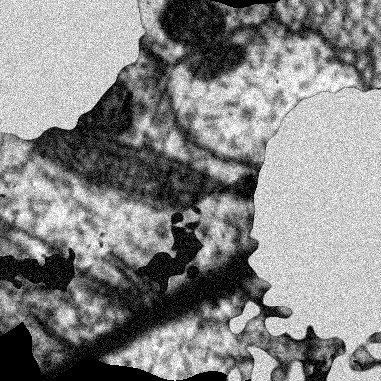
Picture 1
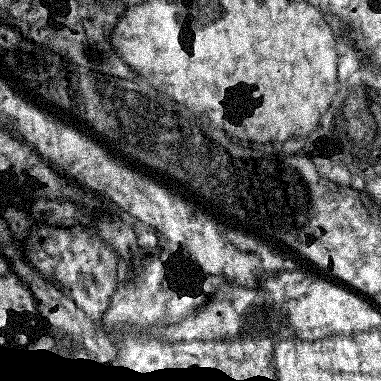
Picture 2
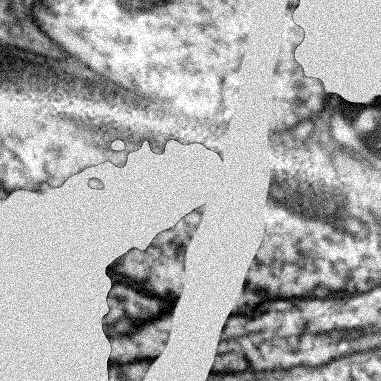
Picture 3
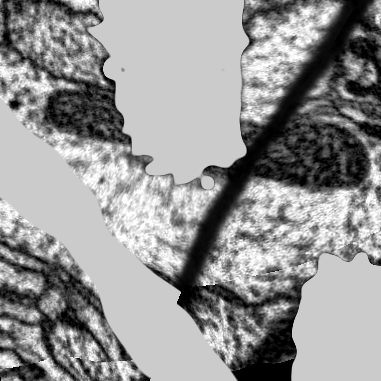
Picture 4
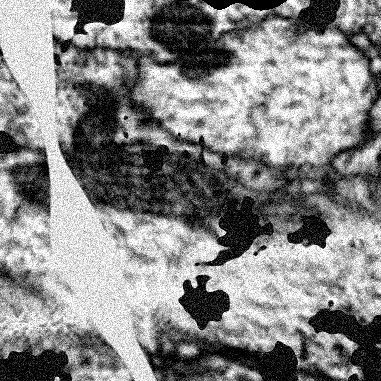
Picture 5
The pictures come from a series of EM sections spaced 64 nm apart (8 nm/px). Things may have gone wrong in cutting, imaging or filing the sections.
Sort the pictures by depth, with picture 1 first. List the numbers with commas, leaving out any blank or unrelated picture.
1, 5, 4, 2, 3

